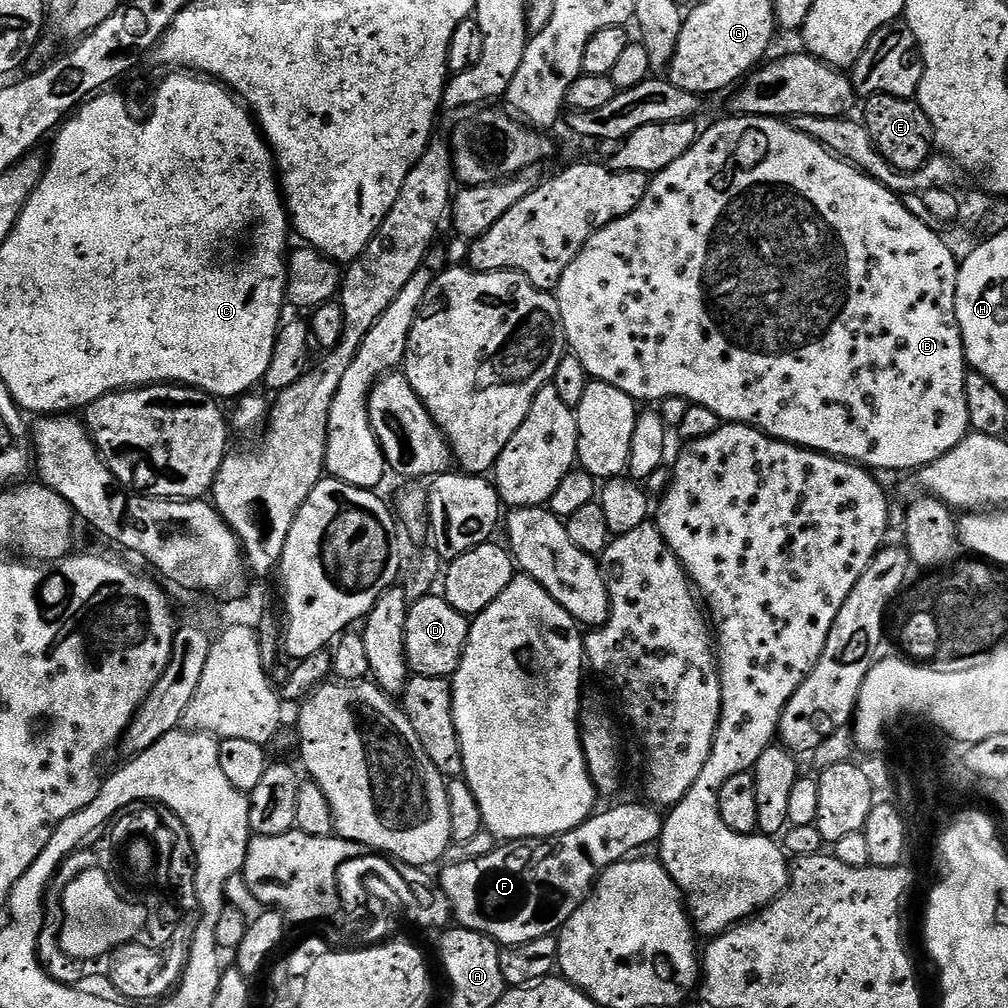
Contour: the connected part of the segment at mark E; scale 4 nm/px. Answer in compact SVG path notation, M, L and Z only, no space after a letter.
M878 94L867 97L863 101L864 116L862 123L868 130L873 146L899 172L916 172L928 157L933 155L934 141L930 118L926 118L926 110L917 104L915 99L907 100L890 94Z

